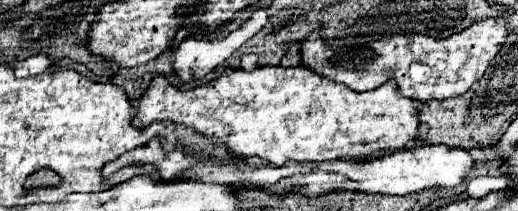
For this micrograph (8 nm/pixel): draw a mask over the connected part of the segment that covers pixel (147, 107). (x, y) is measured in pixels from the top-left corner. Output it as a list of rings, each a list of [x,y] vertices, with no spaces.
[[[260,66],[250,72],[226,70],[216,80],[192,90],[174,88],[164,76],[156,76],[142,96],[132,124],[146,128],[162,120],[190,126],[210,140],[220,140],[236,156],[260,156],[282,166],[288,160],[360,160],[378,150],[414,148],[418,108],[400,94],[392,80],[370,92],[354,92],[304,66]]]

